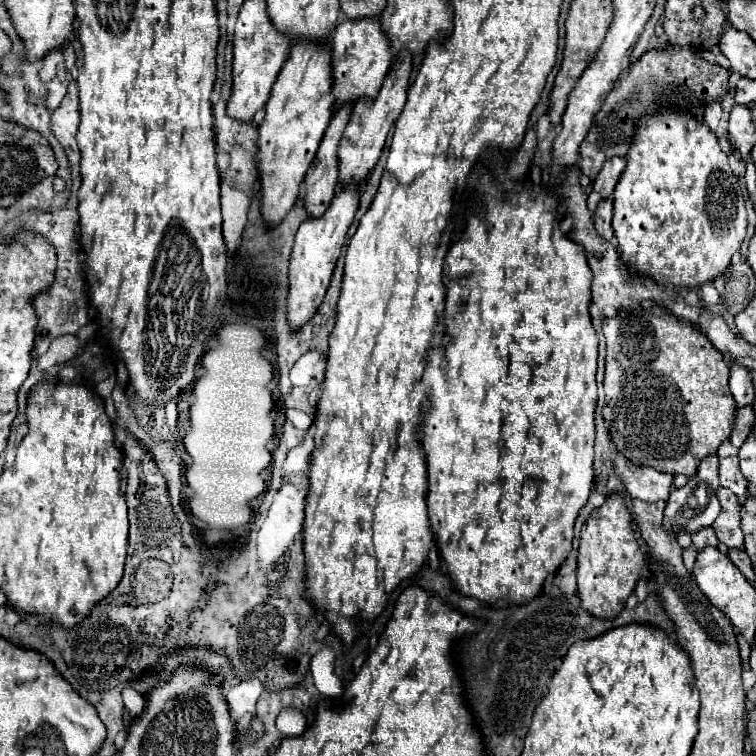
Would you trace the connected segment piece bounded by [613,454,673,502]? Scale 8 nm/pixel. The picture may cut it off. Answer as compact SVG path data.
M617 454L617 458L613 460L613 470L625 484L631 498L657 502L657 500L667 500L667 496L673 490L673 476L657 472L655 468L635 466L621 454Z

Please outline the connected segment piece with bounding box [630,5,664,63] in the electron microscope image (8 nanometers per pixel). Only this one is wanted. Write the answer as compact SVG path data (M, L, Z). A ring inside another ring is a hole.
M657 5L654 8L653 16L650 17L645 25L639 40L635 44L630 55L630 62L636 62L651 47L652 37L654 36L655 26L664 13L664 6Z

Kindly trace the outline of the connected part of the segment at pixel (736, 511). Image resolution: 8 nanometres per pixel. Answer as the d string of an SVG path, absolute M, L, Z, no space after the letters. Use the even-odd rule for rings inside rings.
M719 486L717 488L717 498L721 502L721 514L713 522L713 530L719 538L729 548L743 548L743 532L741 532L741 504L737 496L729 490Z

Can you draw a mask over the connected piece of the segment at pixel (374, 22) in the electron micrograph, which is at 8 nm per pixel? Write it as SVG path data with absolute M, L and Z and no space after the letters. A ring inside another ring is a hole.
M379 18L369 20L343 20L331 38L331 74L333 74L333 96L335 96L335 108L337 112L345 104L355 104L359 100L371 100L377 96L389 66L391 66L391 50L389 40L381 32Z

